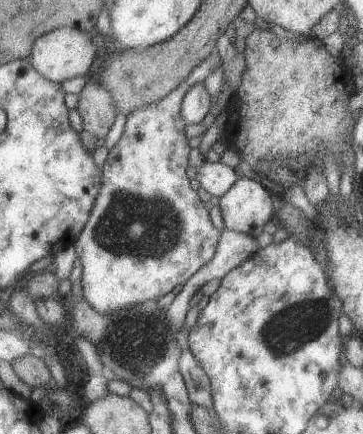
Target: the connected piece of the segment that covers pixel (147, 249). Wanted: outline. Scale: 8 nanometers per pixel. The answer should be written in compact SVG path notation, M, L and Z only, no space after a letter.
M218 50L207 60L203 60L189 74L189 78L168 97L135 109L127 116L121 138L109 150L103 166L104 186L88 224L75 244L77 257L83 266L84 295L102 313L159 299L169 294L179 284L184 286L217 252L222 231L215 228L215 224L211 222L205 202L201 201L187 176L191 146L190 138L185 134L188 122L182 115L182 106L188 89L203 81L217 66L222 67L222 56Z

